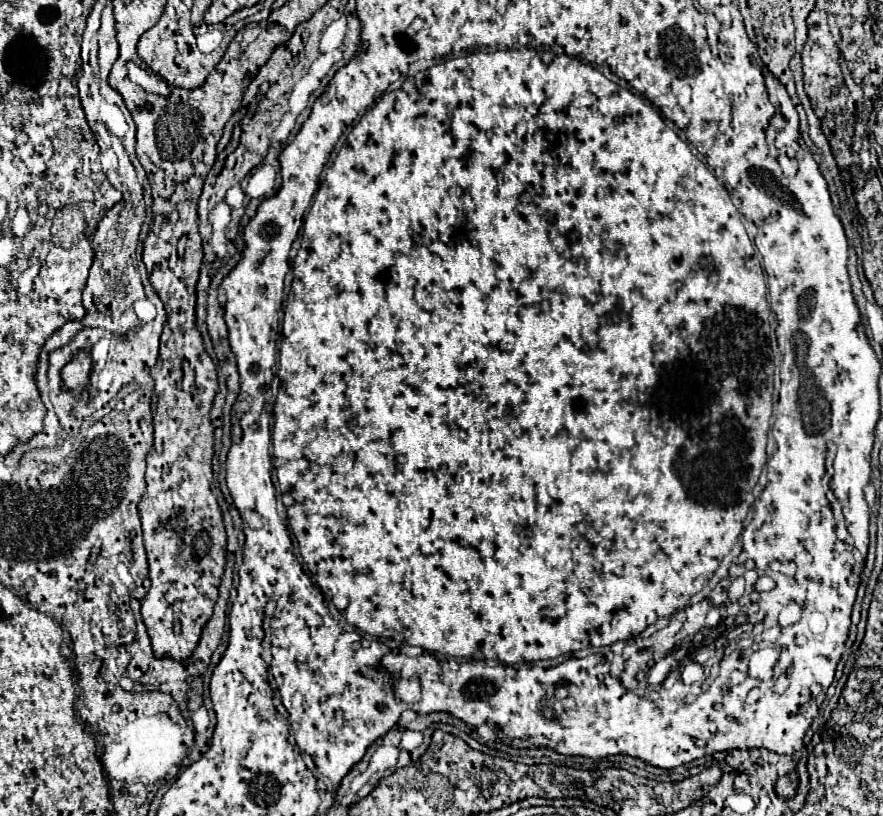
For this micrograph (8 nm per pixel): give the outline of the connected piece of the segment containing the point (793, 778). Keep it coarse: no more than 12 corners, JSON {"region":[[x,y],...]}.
{"region":[[792,771],[776,783],[778,795],[794,795],[798,775]]}

